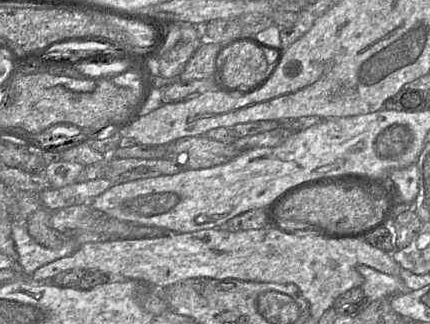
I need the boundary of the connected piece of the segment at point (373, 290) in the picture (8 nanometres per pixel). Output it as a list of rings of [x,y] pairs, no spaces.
[[[358,265],[357,271],[364,277],[361,289],[364,292],[365,298],[370,302],[382,298],[391,299],[391,296],[405,290],[400,277],[381,273],[366,265]]]

